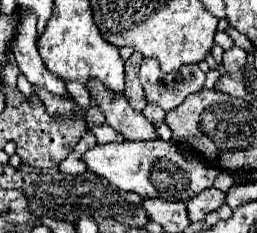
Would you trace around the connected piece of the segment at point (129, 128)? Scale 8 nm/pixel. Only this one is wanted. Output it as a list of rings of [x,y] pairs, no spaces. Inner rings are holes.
[[[92,79],[86,85],[92,103],[102,111],[102,115],[106,117],[106,123],[116,129],[118,133],[124,135],[124,139],[128,141],[150,141],[150,139],[158,139],[152,123],[140,113],[134,111],[124,93],[116,93],[112,89],[108,89],[100,79]]]

